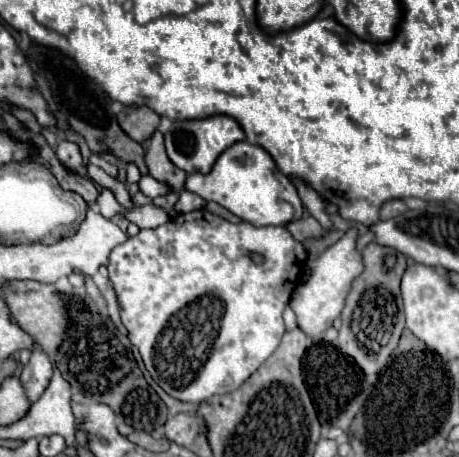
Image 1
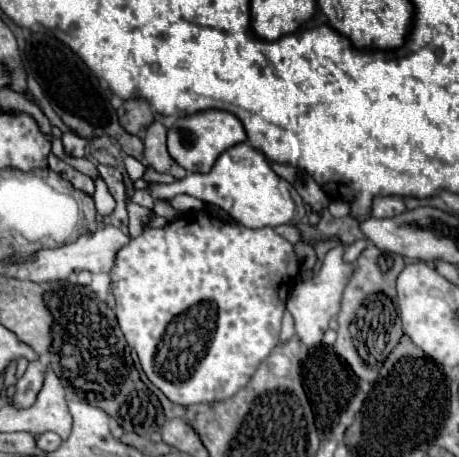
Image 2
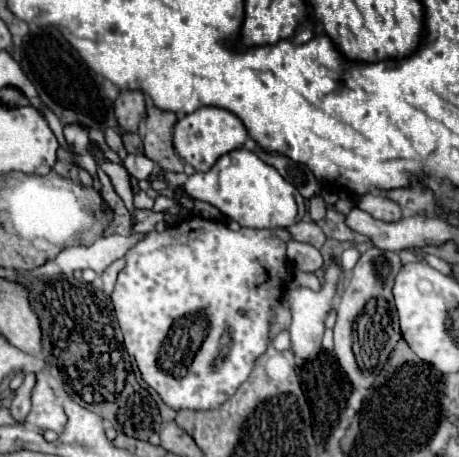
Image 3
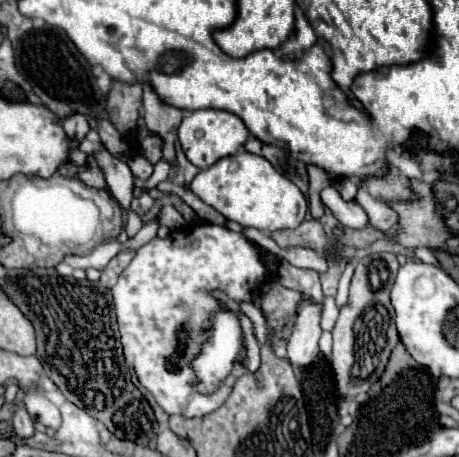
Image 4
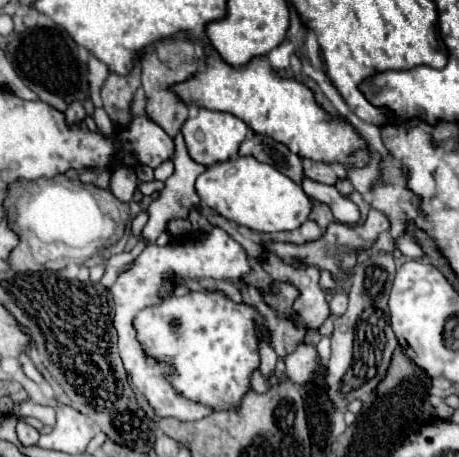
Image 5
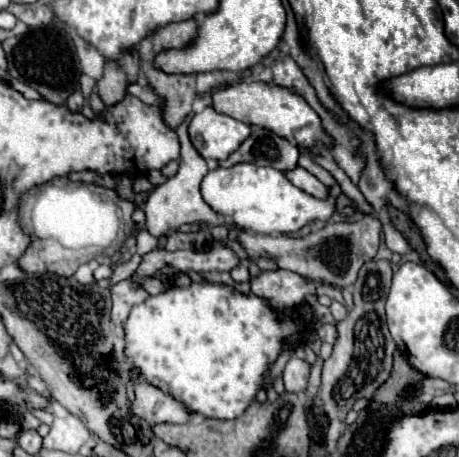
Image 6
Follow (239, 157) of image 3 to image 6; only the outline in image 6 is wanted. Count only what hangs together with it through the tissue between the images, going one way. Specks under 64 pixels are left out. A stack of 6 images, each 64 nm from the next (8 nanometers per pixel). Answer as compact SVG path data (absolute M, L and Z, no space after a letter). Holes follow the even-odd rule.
M236 164L232 168L214 168L202 180L202 196L206 204L224 216L230 216L236 226L256 232L256 234L292 234L300 228L314 224L314 222L328 222L336 212L340 186L328 188L328 198L320 200L312 194L296 188L288 178L276 170L256 164Z

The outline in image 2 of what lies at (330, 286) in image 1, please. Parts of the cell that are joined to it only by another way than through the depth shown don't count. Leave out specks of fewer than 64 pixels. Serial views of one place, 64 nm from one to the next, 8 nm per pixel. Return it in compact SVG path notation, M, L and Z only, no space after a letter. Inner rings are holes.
M344 246L332 248L332 250L326 254L320 272L318 272L312 280L298 282L298 284L292 288L292 292L288 294L286 308L288 308L288 312L290 312L292 318L294 318L294 330L296 330L294 336L296 336L296 338L300 340L300 344L306 346L306 348L316 348L316 346L320 346L322 336L324 336L324 332L326 332L326 328L328 328L330 318L336 316L338 310L340 310L342 290L344 290L344 286L346 286L346 282L348 282L352 270L354 270L352 264L346 264L346 262L342 260L342 254L344 254Z

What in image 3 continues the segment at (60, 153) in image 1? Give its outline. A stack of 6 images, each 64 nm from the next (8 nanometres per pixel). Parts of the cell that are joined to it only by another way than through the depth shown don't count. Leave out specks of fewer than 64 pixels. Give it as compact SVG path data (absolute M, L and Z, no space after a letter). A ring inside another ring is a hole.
M66 124L64 136L66 136L68 144L72 144L76 148L76 152L86 152L88 140L90 140L86 128L80 128L80 124Z

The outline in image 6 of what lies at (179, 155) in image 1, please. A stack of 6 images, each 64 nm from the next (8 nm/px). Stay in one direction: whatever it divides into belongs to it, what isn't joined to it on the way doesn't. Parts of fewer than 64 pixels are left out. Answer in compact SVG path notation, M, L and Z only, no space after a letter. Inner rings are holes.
M206 106L192 118L188 132L194 148L206 160L226 160L250 136L252 126Z

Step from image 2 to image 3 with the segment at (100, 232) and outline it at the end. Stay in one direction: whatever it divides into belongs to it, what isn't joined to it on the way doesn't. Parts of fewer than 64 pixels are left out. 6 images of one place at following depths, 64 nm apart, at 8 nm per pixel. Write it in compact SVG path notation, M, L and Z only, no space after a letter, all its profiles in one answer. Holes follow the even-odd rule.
M108 234L98 238L92 246L74 246L74 248L66 248L56 256L56 264L66 270L66 272L74 272L74 270L86 270L92 268L94 272L102 274L104 268L108 268L114 260L122 258L128 248L136 246L140 240L144 240L144 236L148 234L130 234L130 236L118 236L118 234Z

